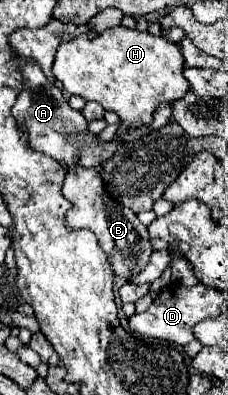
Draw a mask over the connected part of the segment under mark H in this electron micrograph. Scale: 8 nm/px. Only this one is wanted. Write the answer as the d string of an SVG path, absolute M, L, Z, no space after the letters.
M121 25L101 35L81 35L61 43L57 47L53 75L71 95L97 101L105 111L117 113L121 125L127 129L151 125L153 113L161 103L171 105L189 91L189 81L183 77L183 55L177 43Z

